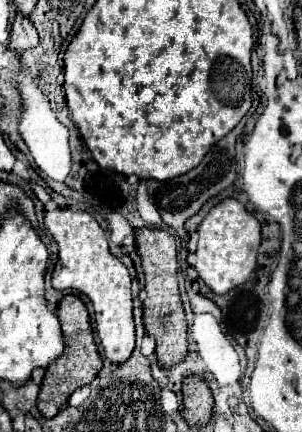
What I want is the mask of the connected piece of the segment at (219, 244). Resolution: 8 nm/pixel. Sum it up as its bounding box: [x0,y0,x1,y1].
[195,200,261,294]

